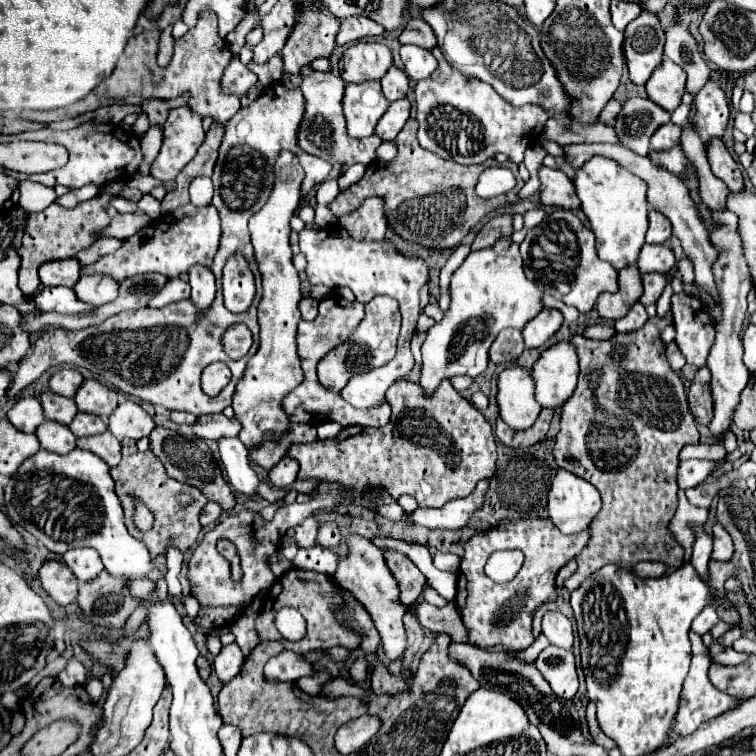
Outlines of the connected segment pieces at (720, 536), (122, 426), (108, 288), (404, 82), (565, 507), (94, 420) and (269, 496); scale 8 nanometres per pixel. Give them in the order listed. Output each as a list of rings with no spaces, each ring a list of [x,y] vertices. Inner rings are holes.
[[[715,524],[713,526],[713,554],[711,554],[711,558],[725,562],[725,560],[729,560],[731,554],[733,554],[731,536],[727,534],[727,530],[721,524]]]
[[[125,400],[117,406],[117,410],[109,416],[109,432],[115,438],[143,438],[149,436],[155,426],[153,418],[135,402]]]
[[[81,276],[79,282],[73,286],[75,296],[93,306],[103,306],[117,298],[119,284],[113,280],[105,280],[105,276]]]
[[[391,66],[387,70],[387,74],[381,78],[381,86],[383,86],[383,94],[389,102],[401,100],[407,96],[409,92],[409,78],[403,70],[399,70],[397,66]]]
[[[565,470],[557,472],[547,500],[549,518],[565,534],[585,530],[602,506],[600,494],[593,484]]]
[[[79,412],[73,422],[69,424],[69,430],[81,438],[81,436],[95,436],[95,434],[103,434],[107,430],[107,424],[99,418],[99,416],[89,416],[85,412]]]
[[[261,482],[261,484],[257,486],[257,494],[259,494],[263,500],[267,500],[267,502],[277,502],[277,500],[283,500],[283,498],[285,498],[287,490],[277,490],[275,486],[269,486],[269,484]]]

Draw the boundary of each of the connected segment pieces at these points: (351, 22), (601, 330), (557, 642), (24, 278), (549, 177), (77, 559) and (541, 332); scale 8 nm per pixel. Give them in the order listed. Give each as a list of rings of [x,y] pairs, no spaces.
[[[349,16],[341,22],[339,26],[339,34],[337,34],[337,44],[343,46],[347,42],[355,42],[367,36],[381,36],[385,32],[385,28],[373,20],[369,20],[367,16]]]
[[[589,324],[585,327],[583,336],[595,340],[609,340],[615,334],[611,324]]]
[[[559,610],[545,612],[545,616],[543,616],[543,634],[547,636],[547,640],[553,646],[559,646],[559,648],[565,648],[565,650],[569,650],[573,646],[571,622]]]
[[[99,194],[93,200],[79,202],[75,208],[63,208],[57,202],[53,202],[49,208],[29,214],[29,226],[25,226],[23,242],[17,250],[23,260],[19,268],[19,288],[27,298],[31,298],[39,290],[41,282],[38,270],[43,262],[57,260],[57,258],[73,258],[79,250],[95,242],[95,234],[99,230],[109,226],[109,216],[105,212],[107,202],[109,202],[109,196]]]
[[[547,166],[539,168],[541,180],[541,202],[551,206],[561,206],[567,210],[579,210],[579,198],[573,182],[561,170],[551,170]]]
[[[75,548],[71,552],[65,552],[63,562],[73,570],[73,574],[81,582],[93,580],[105,568],[97,552],[93,552],[93,548]]]
[[[545,308],[533,320],[529,320],[529,324],[525,324],[525,328],[523,328],[525,346],[541,348],[549,338],[555,336],[555,332],[561,328],[561,324],[563,324],[563,314],[555,308]]]

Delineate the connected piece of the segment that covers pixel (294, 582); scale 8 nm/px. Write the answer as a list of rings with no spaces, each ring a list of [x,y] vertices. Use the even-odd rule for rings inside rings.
[[[291,568],[287,574],[277,578],[277,582],[273,584],[271,590],[267,590],[267,598],[265,598],[261,616],[257,618],[257,630],[259,630],[261,640],[279,640],[279,642],[283,642],[283,646],[287,650],[293,650],[297,654],[307,654],[309,650],[333,648],[333,646],[345,646],[349,650],[357,650],[361,644],[361,636],[355,634],[345,622],[341,622],[337,618],[337,614],[343,610],[343,606],[345,606],[345,600],[341,596],[341,590],[333,582],[333,578],[329,578],[327,574],[321,574],[321,572],[313,572],[313,570]],[[281,606],[297,608],[307,622],[307,634],[301,640],[297,640],[297,646],[293,642],[285,642],[285,638],[275,628],[275,612]]]

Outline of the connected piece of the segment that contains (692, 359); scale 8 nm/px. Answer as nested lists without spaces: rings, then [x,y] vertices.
[[[685,292],[673,294],[671,312],[677,330],[675,342],[679,344],[683,356],[689,364],[703,366],[715,342],[715,326],[711,314],[701,300]]]

